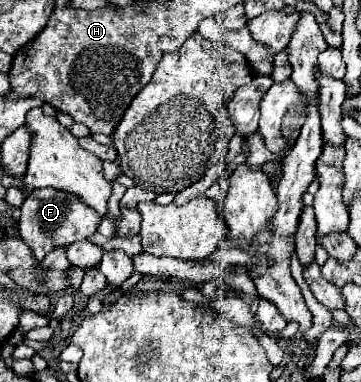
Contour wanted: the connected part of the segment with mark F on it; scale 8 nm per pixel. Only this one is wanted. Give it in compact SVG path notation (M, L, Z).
M35 189L21 205L19 213L19 237L27 241L33 257L39 261L57 247L89 239L97 231L99 223L105 219L99 217L99 213L95 213L89 205L83 205L79 197L71 197L71 193L63 193L59 189Z

